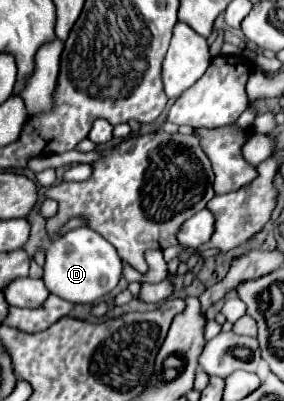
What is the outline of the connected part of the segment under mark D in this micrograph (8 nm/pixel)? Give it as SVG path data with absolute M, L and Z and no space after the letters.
M75 228L47 248L43 282L47 290L73 304L89 304L111 292L121 278L121 258L111 242L91 228Z

